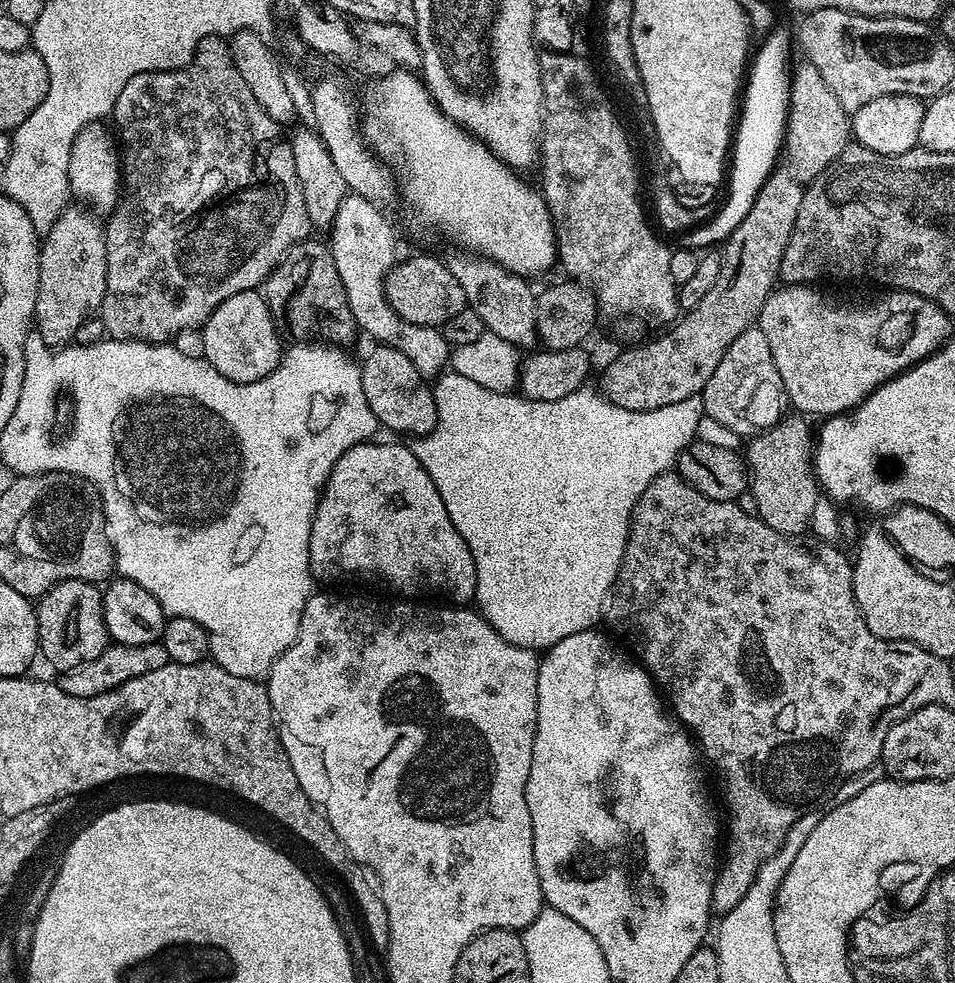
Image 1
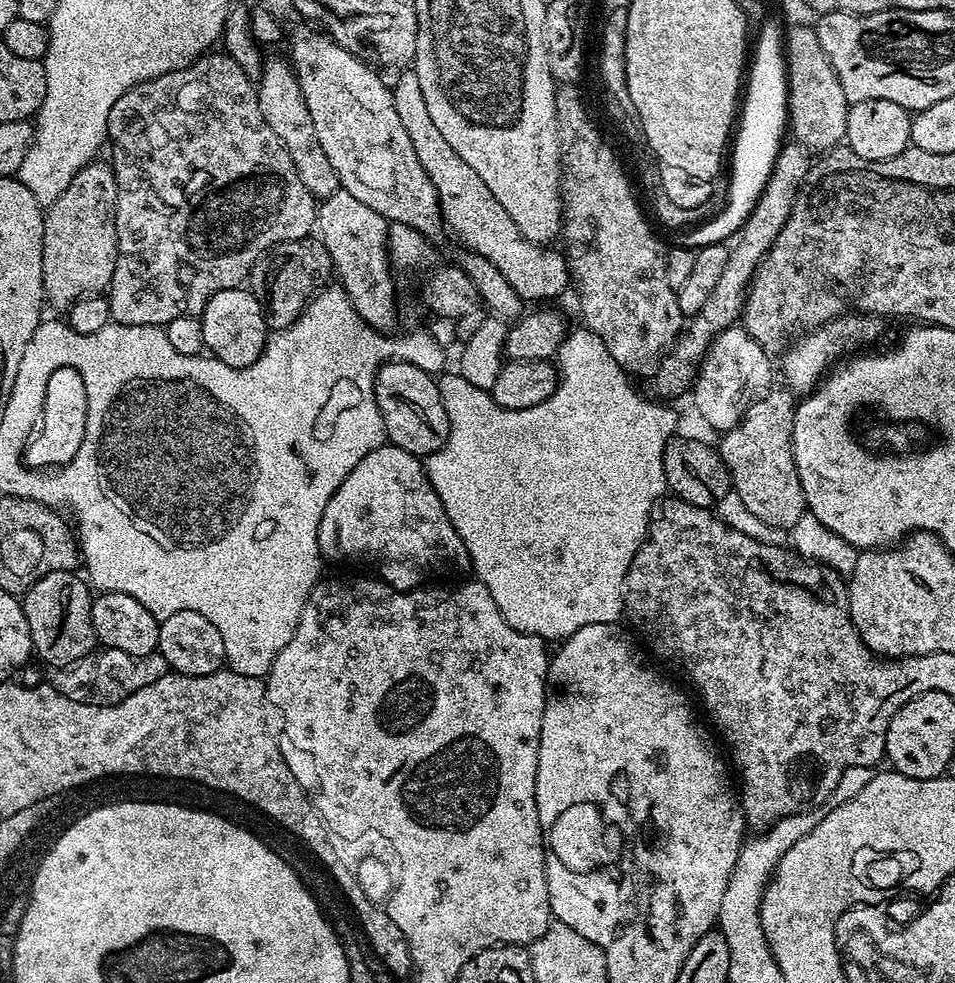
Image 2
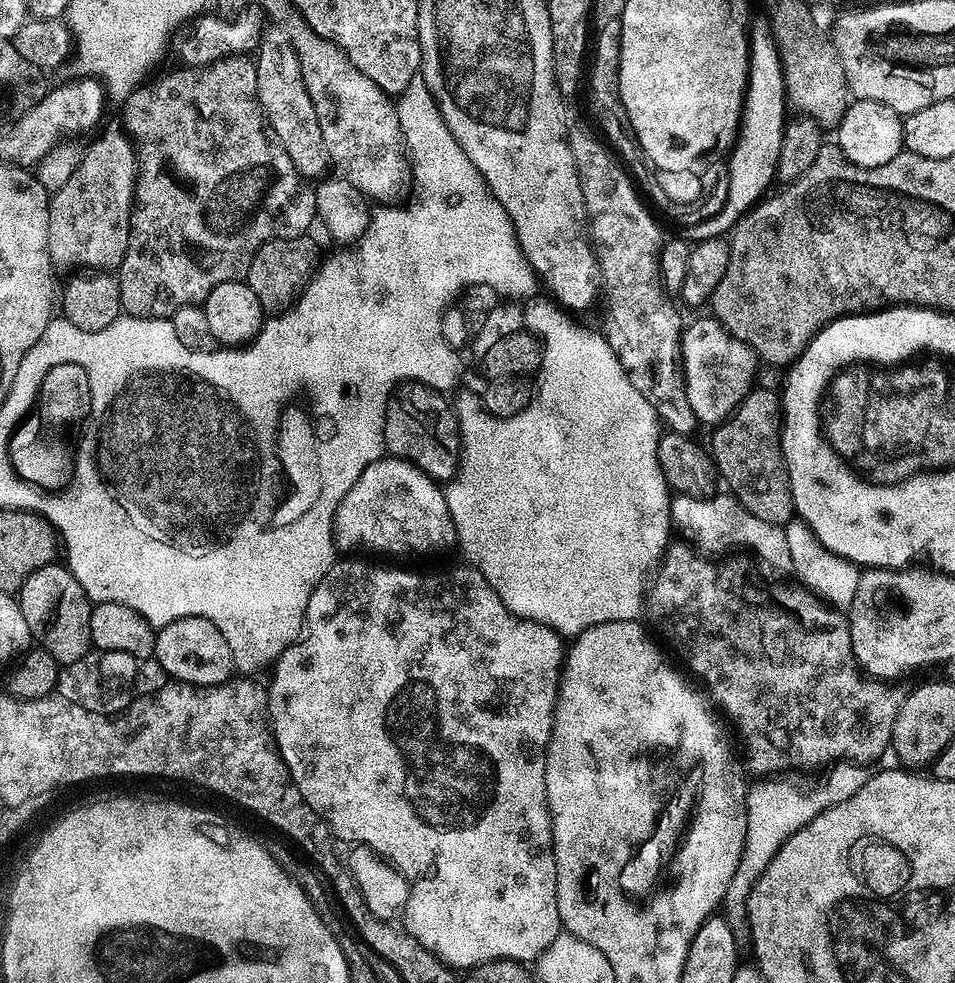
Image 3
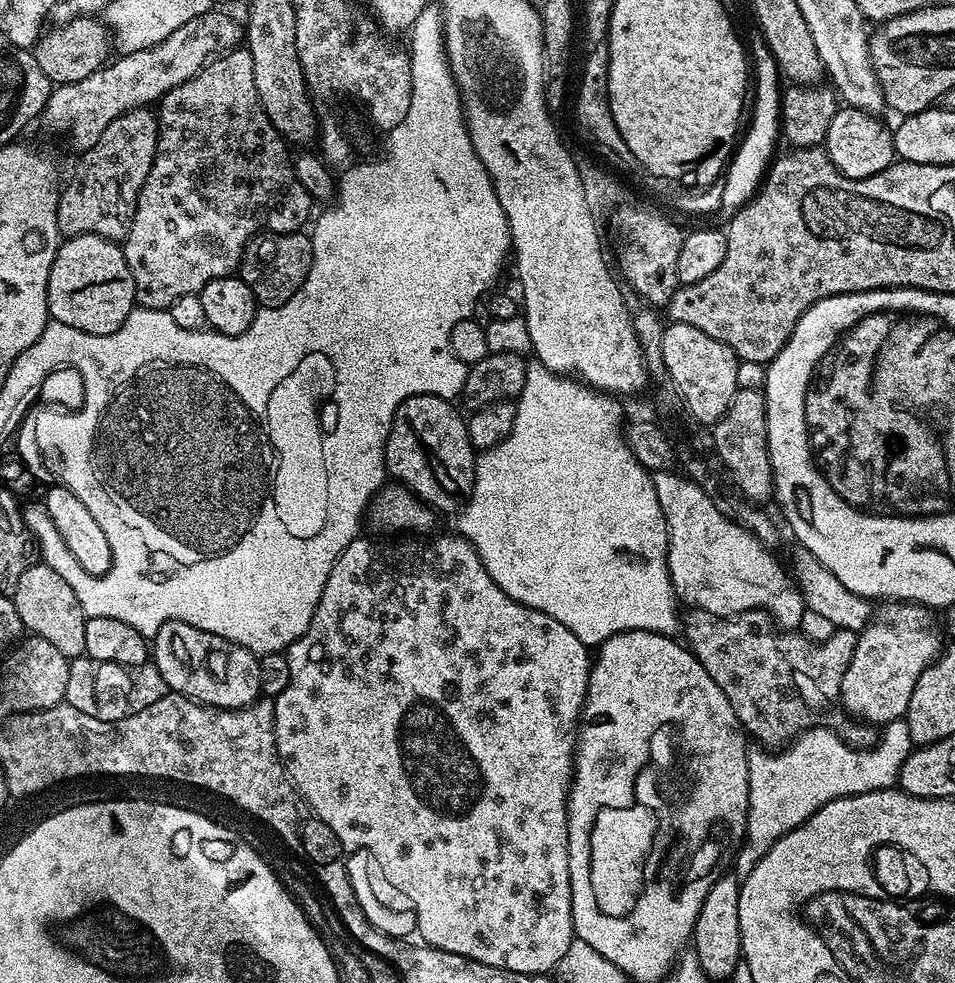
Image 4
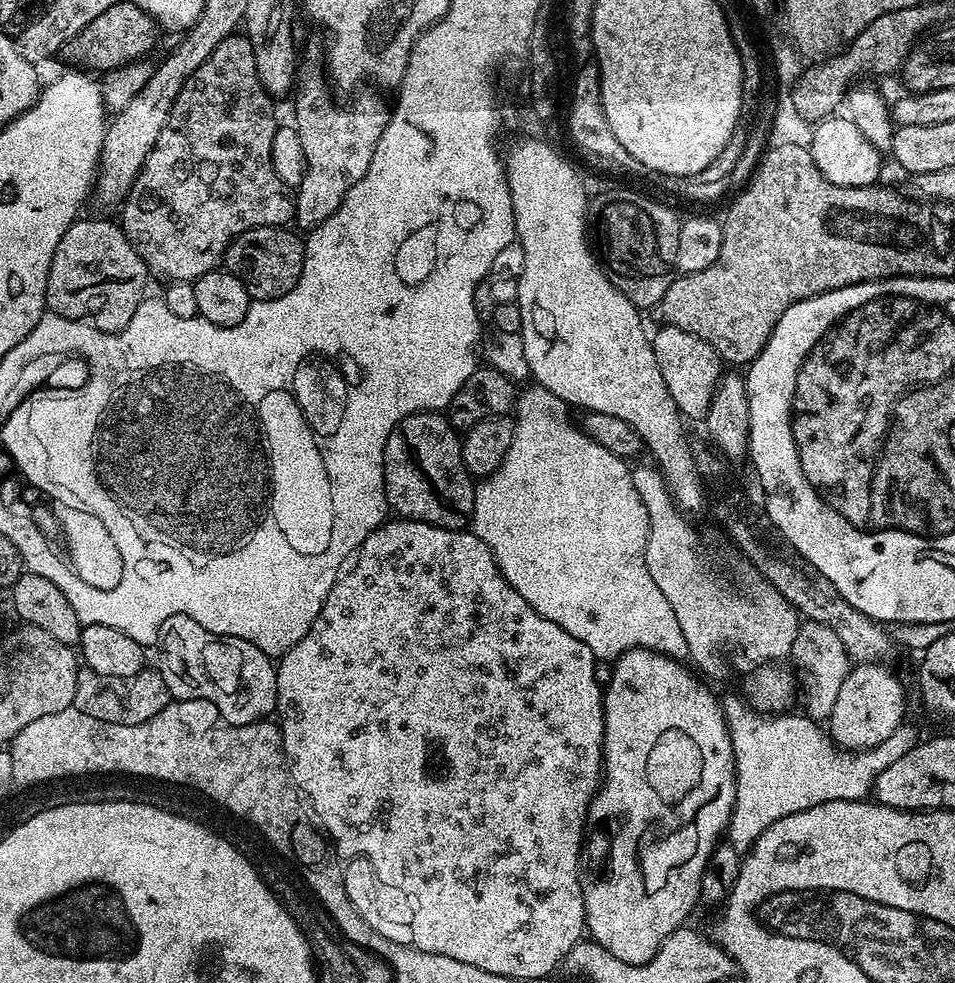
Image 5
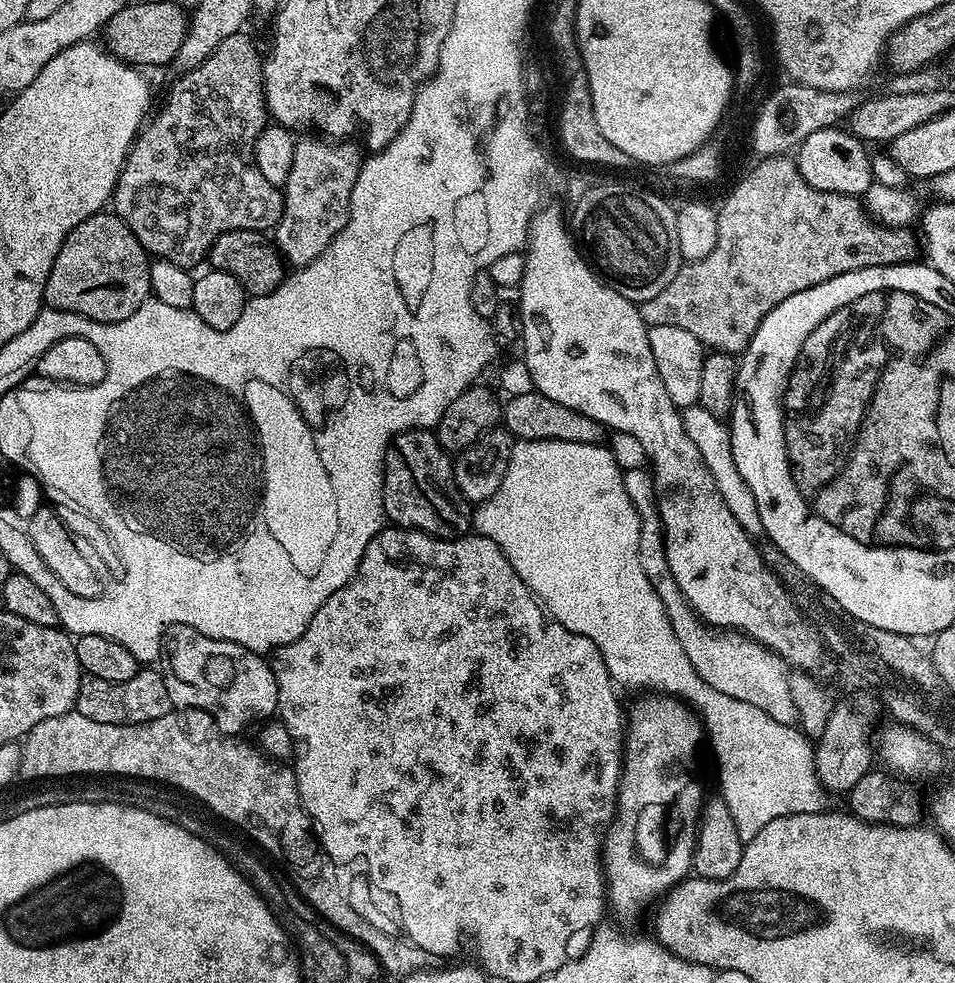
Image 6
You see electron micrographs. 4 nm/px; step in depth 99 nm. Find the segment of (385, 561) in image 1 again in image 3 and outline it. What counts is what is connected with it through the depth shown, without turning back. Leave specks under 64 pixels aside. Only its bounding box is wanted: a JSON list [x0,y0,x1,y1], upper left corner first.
[332,455,457,556]

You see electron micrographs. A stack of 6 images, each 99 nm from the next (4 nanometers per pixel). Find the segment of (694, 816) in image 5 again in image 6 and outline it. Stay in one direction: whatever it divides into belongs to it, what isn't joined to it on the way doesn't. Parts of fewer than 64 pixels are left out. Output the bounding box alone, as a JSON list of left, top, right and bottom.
[602,694,706,916]

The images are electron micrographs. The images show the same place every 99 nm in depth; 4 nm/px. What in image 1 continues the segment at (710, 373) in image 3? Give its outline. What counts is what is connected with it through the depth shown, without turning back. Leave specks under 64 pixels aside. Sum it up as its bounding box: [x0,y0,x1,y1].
[702,326,790,438]

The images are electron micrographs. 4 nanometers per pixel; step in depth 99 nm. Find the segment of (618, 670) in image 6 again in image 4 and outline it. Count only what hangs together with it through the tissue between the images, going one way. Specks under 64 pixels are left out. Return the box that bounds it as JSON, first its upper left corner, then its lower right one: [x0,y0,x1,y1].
[457,363,913,876]

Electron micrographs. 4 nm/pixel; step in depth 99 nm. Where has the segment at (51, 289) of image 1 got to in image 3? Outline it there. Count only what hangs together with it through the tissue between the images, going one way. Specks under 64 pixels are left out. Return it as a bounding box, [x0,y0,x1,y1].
[48,131,136,270]

